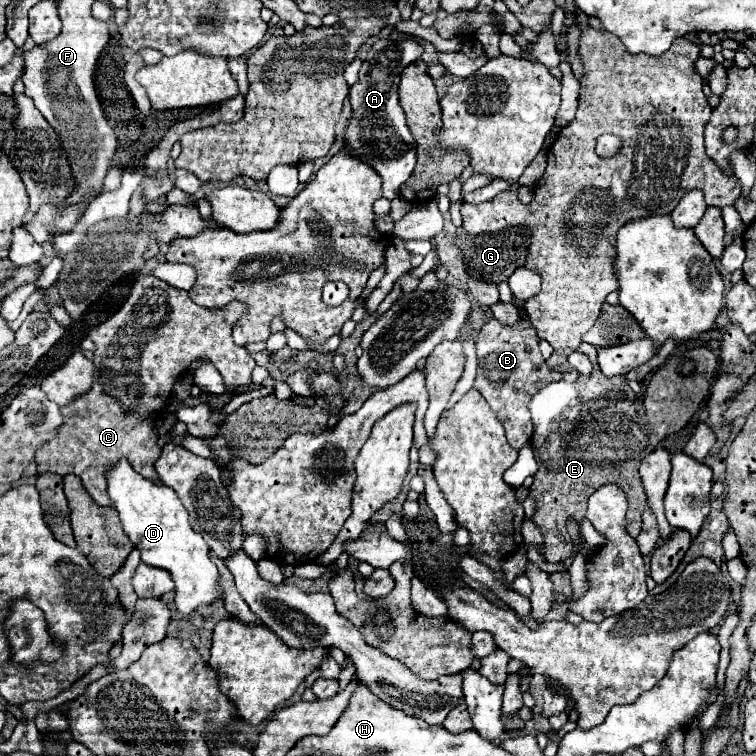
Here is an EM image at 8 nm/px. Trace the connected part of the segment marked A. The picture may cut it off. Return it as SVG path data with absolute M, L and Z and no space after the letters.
M380 38L368 52L366 60L360 68L358 82L350 88L352 102L352 118L346 130L346 144L356 156L362 156L376 168L376 172L384 180L384 198L394 200L398 196L400 186L408 180L416 164L416 144L406 126L404 110L398 104L398 80L400 72L420 60L424 54L424 46L418 40L390 40Z

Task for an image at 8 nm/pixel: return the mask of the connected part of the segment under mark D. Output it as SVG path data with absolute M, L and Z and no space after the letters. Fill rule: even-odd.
M120 458L116 464L106 468L106 482L112 506L118 510L124 532L140 550L142 560L172 574L172 580L176 582L178 610L182 614L190 614L198 606L220 598L222 592L218 588L218 570L208 558L208 544L192 530L188 512L176 492L166 484L152 484L152 480L140 476L126 458Z

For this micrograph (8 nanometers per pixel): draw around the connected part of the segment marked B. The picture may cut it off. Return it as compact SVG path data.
M494 318L484 324L476 336L478 352L478 374L474 388L486 398L496 418L504 424L506 438L514 450L522 450L532 436L532 422L528 402L548 382L560 380L562 374L550 370L538 350L538 336L532 328L518 324L518 328L502 328Z

